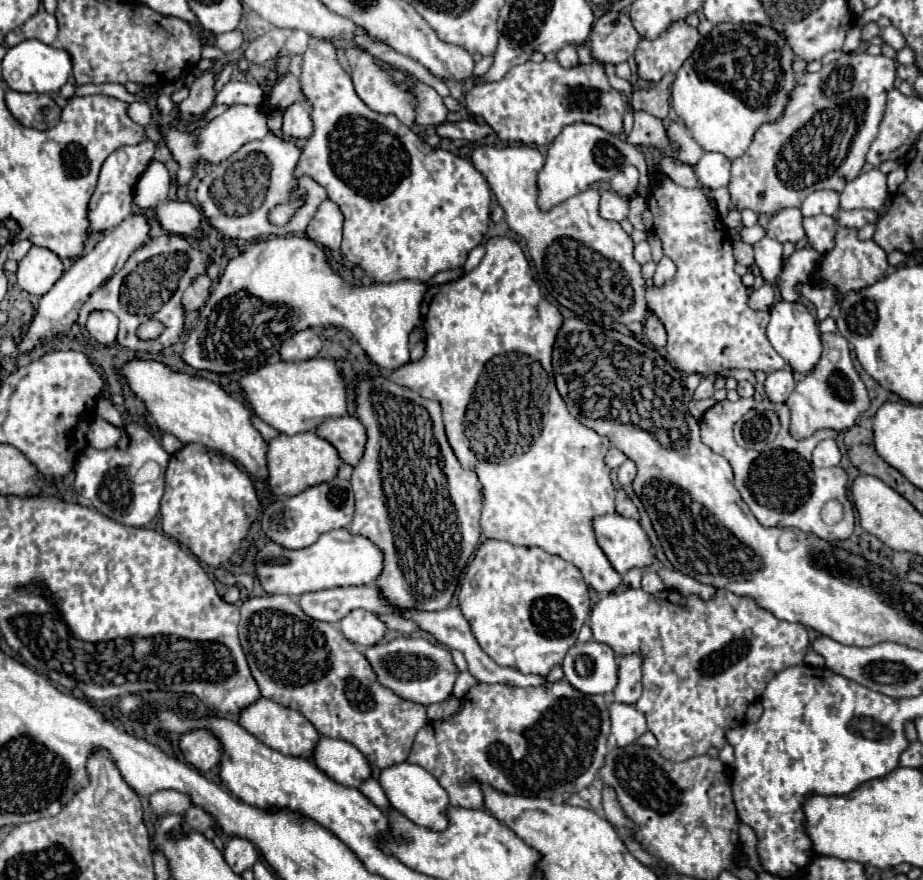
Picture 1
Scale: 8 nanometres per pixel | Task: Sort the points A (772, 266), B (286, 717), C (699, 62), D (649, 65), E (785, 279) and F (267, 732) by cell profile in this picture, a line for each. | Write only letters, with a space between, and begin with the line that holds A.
A
B F
C
D
E

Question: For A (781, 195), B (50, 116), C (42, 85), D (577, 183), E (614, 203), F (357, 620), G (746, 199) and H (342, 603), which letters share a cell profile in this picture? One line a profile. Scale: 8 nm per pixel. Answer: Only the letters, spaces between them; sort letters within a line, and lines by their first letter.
A G
B
C
D
E
F
H

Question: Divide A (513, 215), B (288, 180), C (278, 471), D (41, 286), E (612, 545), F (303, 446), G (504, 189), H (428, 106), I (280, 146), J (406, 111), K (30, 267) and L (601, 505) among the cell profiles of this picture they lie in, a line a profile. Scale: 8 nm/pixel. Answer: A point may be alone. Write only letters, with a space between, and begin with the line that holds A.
A G
B I
C F
D K
E
H
J
L

